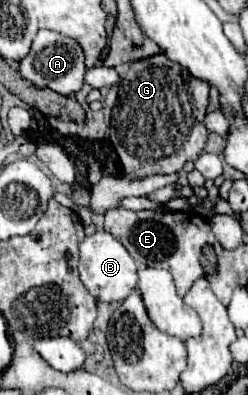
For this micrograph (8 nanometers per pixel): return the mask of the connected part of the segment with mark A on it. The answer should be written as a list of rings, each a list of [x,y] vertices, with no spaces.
[[[41,29],[33,39],[29,55],[17,63],[17,71],[27,81],[33,81],[37,89],[53,89],[55,93],[61,93],[63,97],[73,97],[77,91],[81,91],[85,83],[85,73],[87,73],[85,53],[81,45],[77,45],[77,41],[73,41],[71,37],[53,33],[49,29]]]

